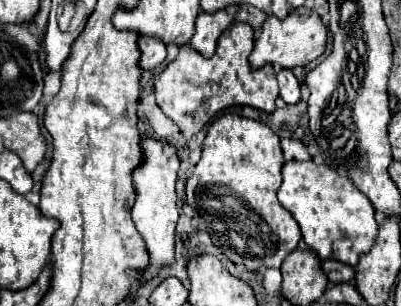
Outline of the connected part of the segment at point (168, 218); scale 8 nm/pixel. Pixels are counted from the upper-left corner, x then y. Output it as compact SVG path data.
M143 138L143 164L135 170L133 182L137 188L137 200L131 210L133 222L141 236L147 242L151 264L153 266L169 266L175 258L175 224L177 224L177 206L175 206L175 180L179 170L179 158L171 144L165 140Z

